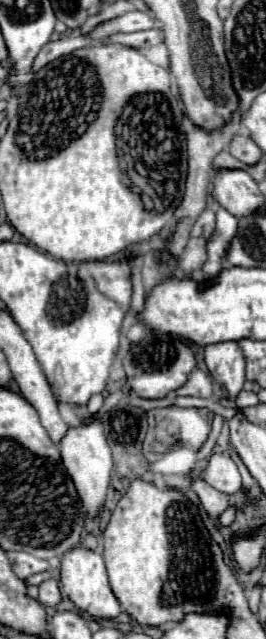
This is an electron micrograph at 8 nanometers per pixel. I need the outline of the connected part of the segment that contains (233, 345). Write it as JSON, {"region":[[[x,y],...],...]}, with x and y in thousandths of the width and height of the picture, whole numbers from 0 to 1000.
{"region":[[[823,535],[771,541],[771,570],[793,588],[846,604],[861,620],[891,623],[921,598],[921,557],[891,535]]]}

